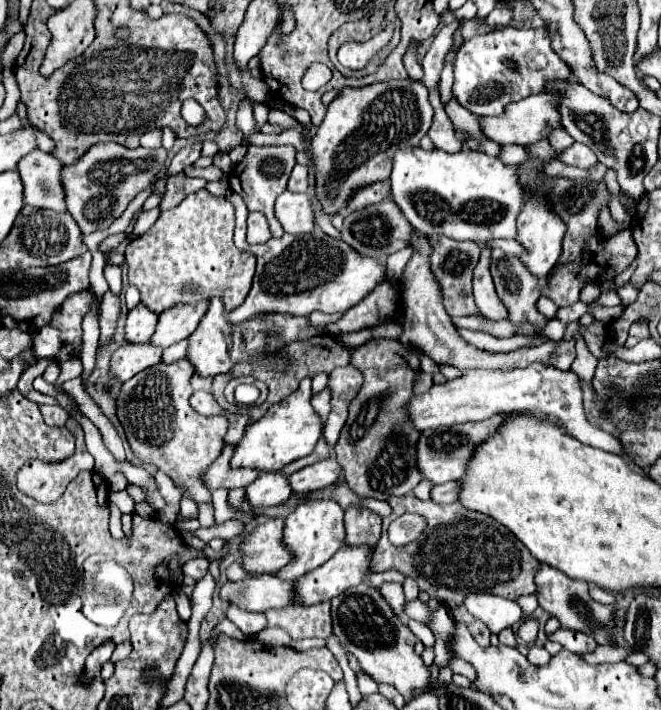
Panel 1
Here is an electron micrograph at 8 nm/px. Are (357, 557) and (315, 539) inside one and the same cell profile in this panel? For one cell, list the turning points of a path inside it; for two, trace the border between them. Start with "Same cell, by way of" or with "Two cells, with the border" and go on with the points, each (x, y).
Two cells, with the border (294, 583), (301, 576), (311, 572), (311, 570), (320, 568), (344, 545)

